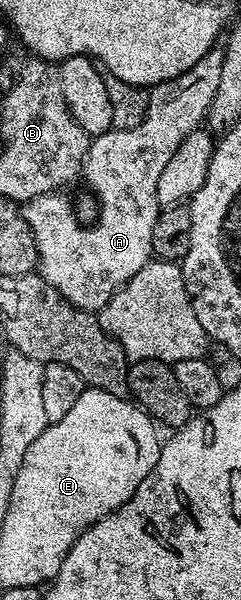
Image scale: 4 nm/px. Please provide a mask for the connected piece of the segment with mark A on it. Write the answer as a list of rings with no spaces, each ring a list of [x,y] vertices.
[[[216,46],[205,54],[205,58],[201,58],[201,62],[197,62],[197,66],[185,70],[185,74],[156,84],[148,91],[149,110],[141,126],[133,130],[112,130],[88,143],[82,175],[87,176],[87,184],[92,188],[90,191],[100,206],[99,217],[90,226],[79,223],[72,201],[67,201],[58,191],[35,196],[22,205],[25,222],[29,222],[29,230],[33,230],[33,238],[37,242],[43,279],[49,281],[74,308],[98,313],[107,305],[109,298],[113,298],[113,294],[152,259],[153,222],[157,222],[161,211],[157,202],[157,181],[161,179],[161,170],[165,170],[169,158],[177,154],[177,146],[181,146],[181,142],[185,142],[185,138],[189,138],[189,134],[206,121],[213,94],[217,94],[217,86],[221,86],[222,65],[223,48]]]

